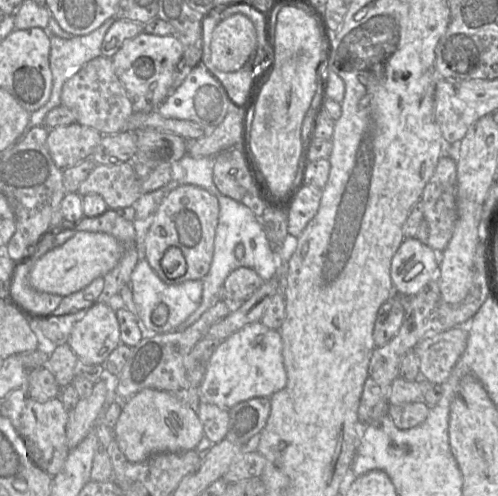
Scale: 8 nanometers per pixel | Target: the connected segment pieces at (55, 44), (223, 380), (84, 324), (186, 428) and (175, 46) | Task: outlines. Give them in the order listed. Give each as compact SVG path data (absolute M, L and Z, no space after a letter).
M115 16L107 19L100 27L91 33L83 36L72 36L70 39L63 39L49 34L50 37L50 69L53 76L52 91L49 100L40 109L30 114L27 130L34 126L42 126L46 115L55 107L61 105L61 92L64 83L74 76L87 62L101 55L101 45L104 36L110 26L117 20Z
M260 321L245 325L223 340L212 354L198 388L200 403L229 409L252 398L270 398L287 385L282 349L279 331L267 328Z
M96 302L87 310L85 316L75 323L66 343L84 363L103 365L111 352L121 344L120 328L115 311L107 304Z
M146 388L122 402L113 435L130 462L138 463L158 453L194 450L204 436L196 411L169 392Z
M141 32L126 41L110 58L134 112L154 111L171 94L174 72L183 51L183 45L174 35L158 36Z

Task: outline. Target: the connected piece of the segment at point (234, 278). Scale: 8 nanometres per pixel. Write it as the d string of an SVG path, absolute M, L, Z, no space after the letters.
M239 267L225 279L221 291L221 300L245 301L263 282L253 269Z

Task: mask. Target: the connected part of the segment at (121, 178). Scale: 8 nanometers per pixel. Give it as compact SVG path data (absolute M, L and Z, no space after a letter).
M130 161L113 165L98 164L79 185L77 193L82 197L98 194L113 210L132 206L143 194L141 179Z

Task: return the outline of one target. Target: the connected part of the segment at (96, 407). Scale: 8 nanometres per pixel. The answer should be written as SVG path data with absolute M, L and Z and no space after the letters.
M99 379L89 396L82 397L68 411L66 437L69 449L75 448L94 427L107 395L106 384Z

